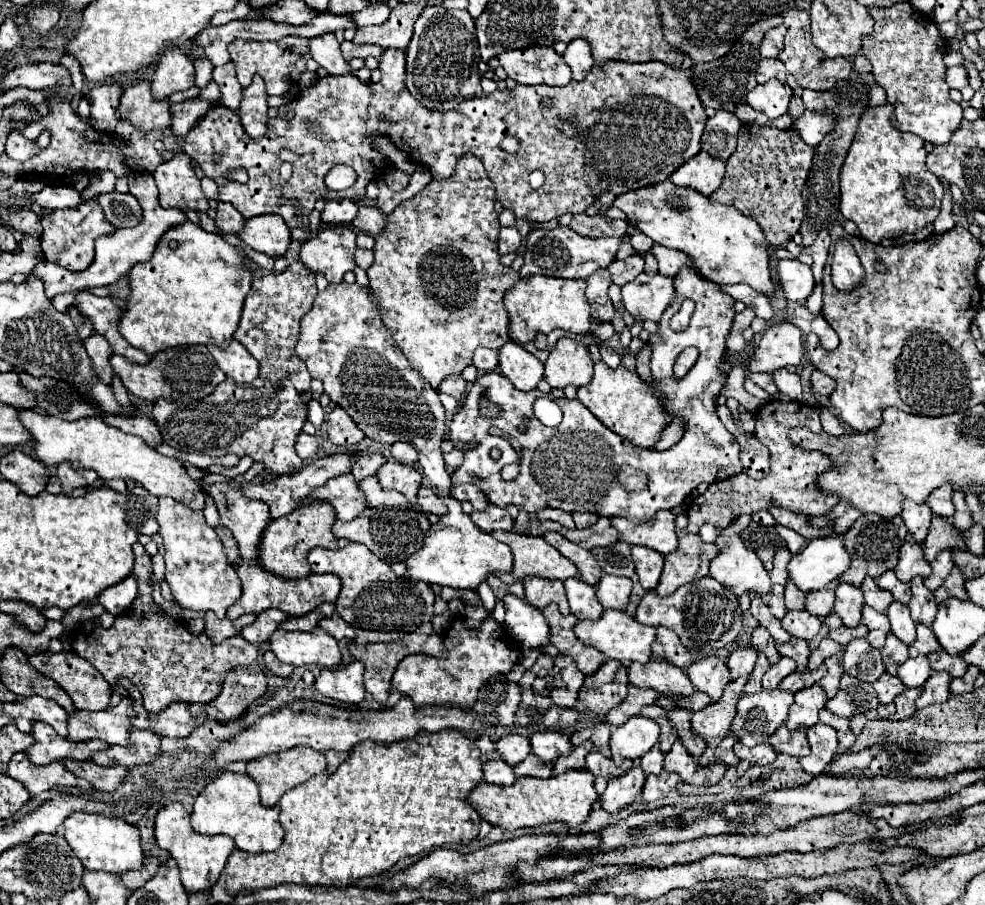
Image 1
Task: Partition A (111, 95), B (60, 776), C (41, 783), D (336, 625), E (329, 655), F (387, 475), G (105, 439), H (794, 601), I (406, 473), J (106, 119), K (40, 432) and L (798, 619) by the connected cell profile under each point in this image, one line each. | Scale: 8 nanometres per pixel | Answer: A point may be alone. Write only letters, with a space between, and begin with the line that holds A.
A J
B C
D
E
F I
G K
H
L

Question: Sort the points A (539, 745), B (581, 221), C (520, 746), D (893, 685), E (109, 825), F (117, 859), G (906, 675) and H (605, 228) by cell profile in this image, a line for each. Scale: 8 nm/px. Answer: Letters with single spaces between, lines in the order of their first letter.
A
B H
C
D
E F
G

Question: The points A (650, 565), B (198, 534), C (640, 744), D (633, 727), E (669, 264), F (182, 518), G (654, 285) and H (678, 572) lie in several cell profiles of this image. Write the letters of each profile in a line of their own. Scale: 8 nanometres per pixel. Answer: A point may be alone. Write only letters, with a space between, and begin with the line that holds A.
A
B F
C D
E
G
H

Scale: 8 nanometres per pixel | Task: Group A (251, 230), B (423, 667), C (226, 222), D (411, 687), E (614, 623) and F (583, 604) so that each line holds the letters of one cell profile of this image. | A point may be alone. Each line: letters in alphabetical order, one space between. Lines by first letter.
A
B D
C
E
F

